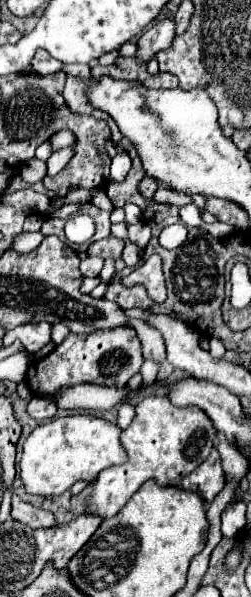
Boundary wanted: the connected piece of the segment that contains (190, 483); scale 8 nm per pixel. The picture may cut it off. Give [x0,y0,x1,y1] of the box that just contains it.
[183,448,225,502]

